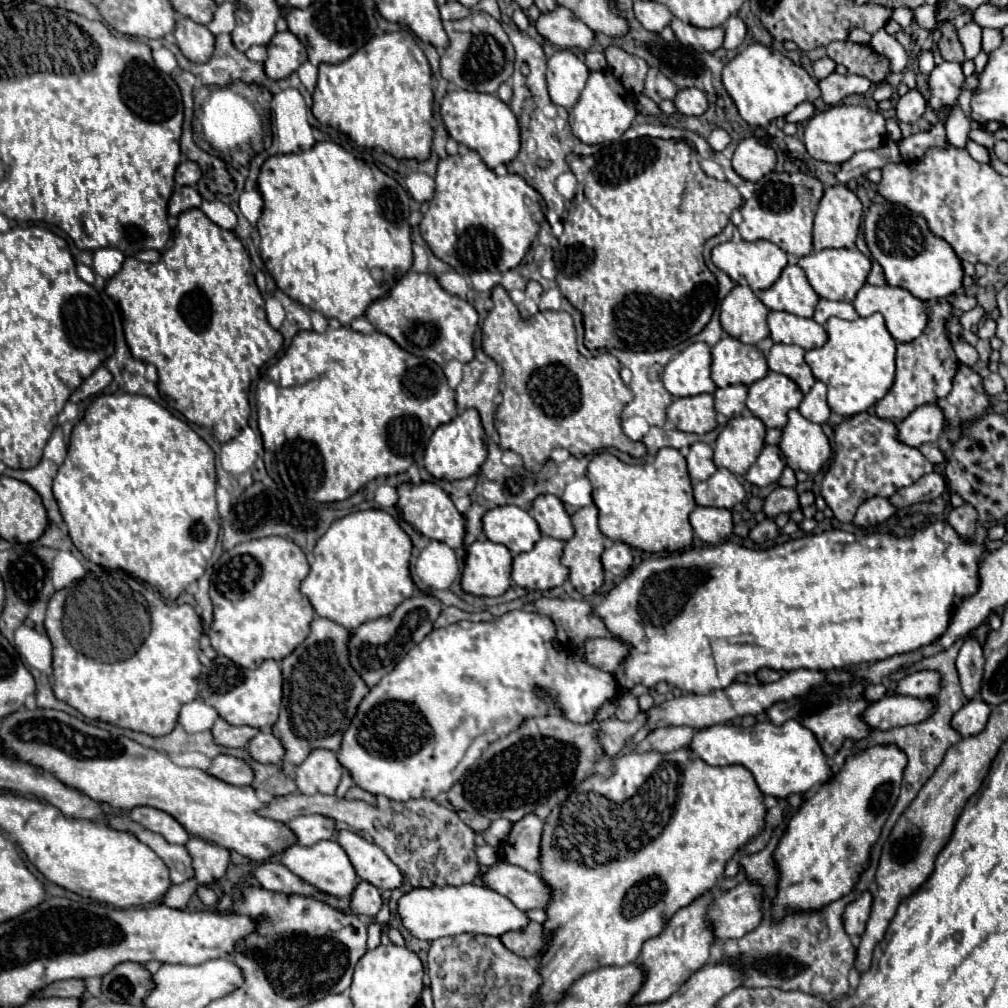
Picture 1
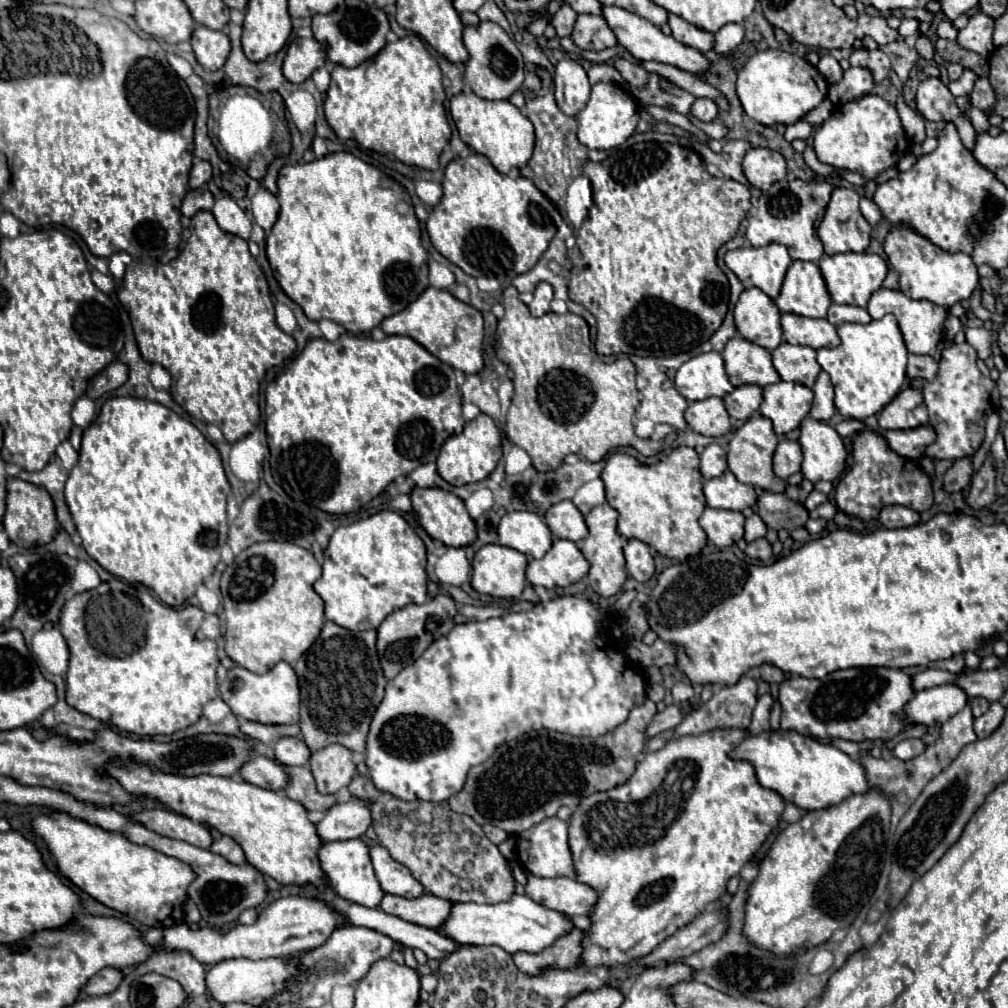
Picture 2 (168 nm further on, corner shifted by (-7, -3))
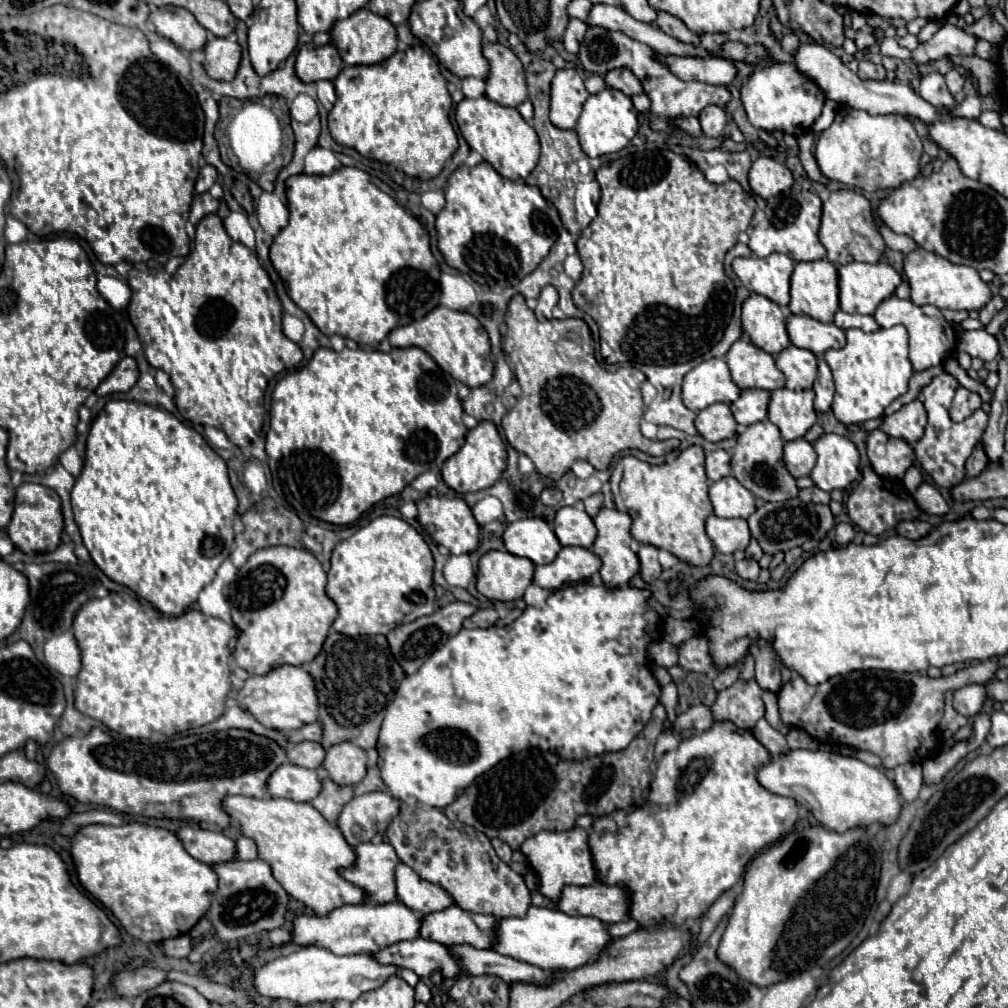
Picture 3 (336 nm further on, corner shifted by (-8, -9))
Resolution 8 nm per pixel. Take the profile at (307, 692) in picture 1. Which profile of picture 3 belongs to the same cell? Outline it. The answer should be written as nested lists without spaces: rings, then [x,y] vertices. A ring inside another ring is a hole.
[[[331,629],[321,653],[309,663],[307,671],[315,681],[319,699],[317,721],[323,727],[321,745],[329,749],[331,745],[349,741],[365,751],[373,749],[385,717],[385,707],[391,695],[395,695],[399,681],[405,677],[389,651],[385,635],[365,635],[355,639]]]

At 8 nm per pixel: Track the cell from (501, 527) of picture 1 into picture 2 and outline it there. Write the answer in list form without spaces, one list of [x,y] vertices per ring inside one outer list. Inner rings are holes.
[[[512,511],[500,519],[500,545],[524,553],[528,559],[540,559],[552,547],[552,531],[544,519],[528,511]]]

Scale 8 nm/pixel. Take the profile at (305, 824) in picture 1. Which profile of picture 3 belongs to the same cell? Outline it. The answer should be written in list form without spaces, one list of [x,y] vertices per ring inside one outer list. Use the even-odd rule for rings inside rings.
[[[365,793],[353,797],[337,817],[337,827],[351,847],[369,841],[373,835],[383,833],[389,821],[397,815],[399,801],[389,793]]]

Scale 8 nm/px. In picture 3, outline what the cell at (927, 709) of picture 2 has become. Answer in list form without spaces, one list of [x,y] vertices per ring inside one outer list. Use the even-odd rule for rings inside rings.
[[[965,685],[953,695],[953,709],[965,717],[973,717],[981,711],[983,701],[987,699],[983,685]]]

